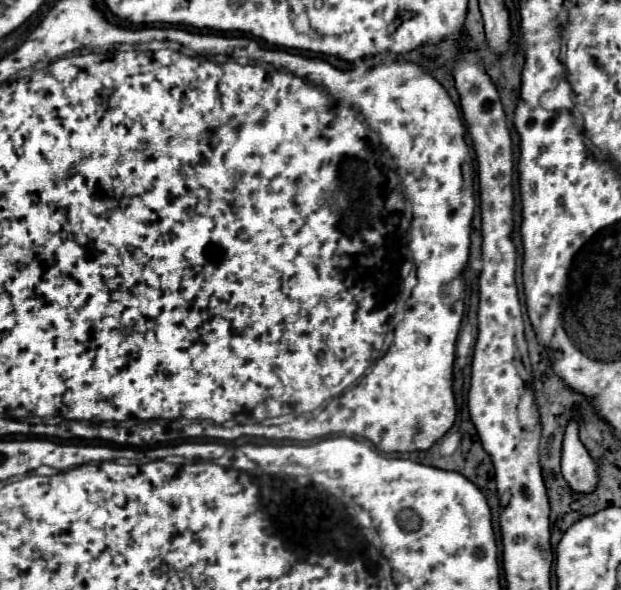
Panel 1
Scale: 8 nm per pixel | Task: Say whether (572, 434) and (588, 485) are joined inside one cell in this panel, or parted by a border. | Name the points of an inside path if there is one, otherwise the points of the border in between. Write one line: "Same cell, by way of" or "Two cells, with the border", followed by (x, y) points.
Same cell, by way of (586, 484)

